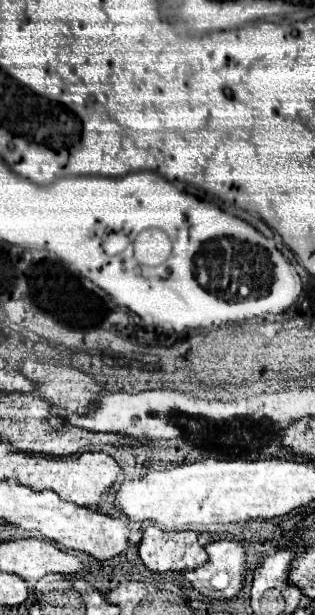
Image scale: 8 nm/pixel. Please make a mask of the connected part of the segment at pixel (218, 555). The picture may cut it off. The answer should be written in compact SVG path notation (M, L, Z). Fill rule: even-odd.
M216 540L206 546L208 552L208 562L200 568L186 570L184 578L204 596L208 598L234 598L242 586L244 586L244 576L246 576L246 552L240 542L234 540Z

